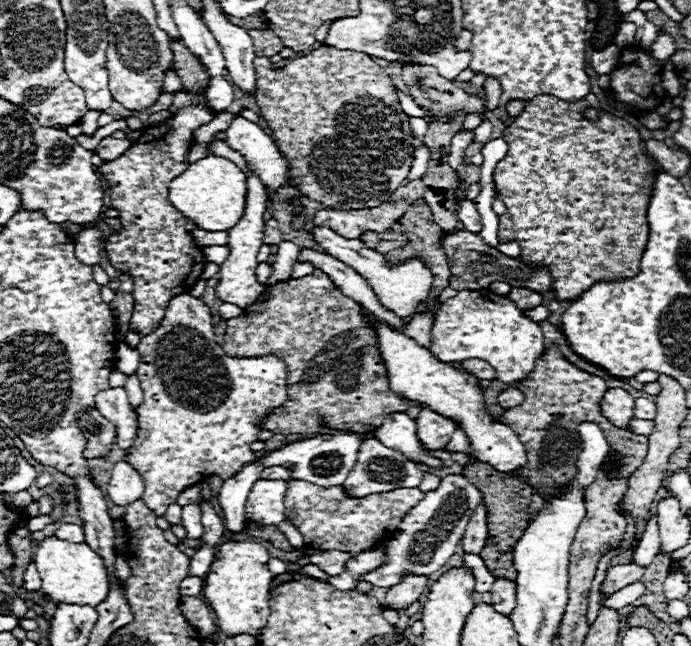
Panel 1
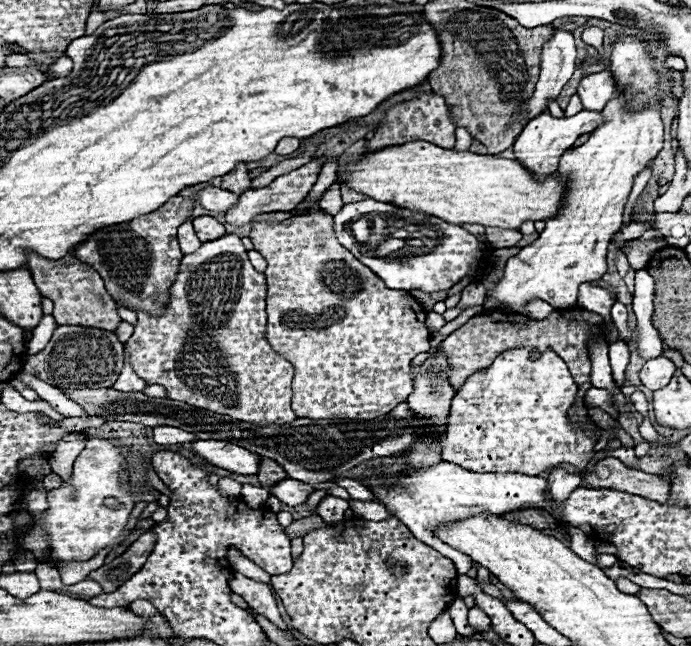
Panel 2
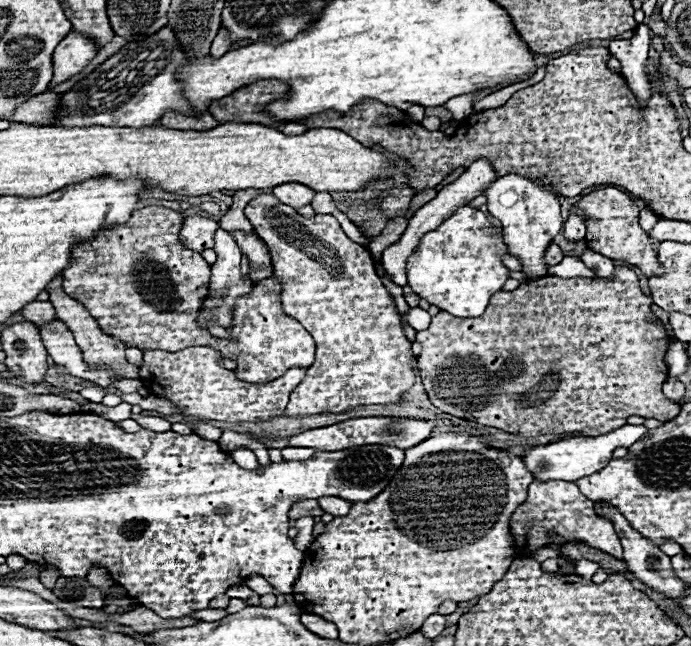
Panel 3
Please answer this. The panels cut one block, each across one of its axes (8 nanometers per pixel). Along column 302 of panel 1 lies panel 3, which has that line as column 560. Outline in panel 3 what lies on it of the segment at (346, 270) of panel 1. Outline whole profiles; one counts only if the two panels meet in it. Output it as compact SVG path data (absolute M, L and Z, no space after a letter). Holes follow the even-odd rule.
M550 244L550 246L548 246L548 250L546 250L546 256L544 256L546 264L548 264L548 266L554 266L554 264L558 264L562 258L564 258L564 254L562 254L560 246Z

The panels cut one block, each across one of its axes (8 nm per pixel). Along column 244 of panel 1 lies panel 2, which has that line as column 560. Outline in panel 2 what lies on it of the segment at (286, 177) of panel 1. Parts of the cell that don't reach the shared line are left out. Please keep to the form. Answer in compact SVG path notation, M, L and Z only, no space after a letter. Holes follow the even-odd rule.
M548 112L532 118L524 130L520 132L518 140L514 142L514 154L516 154L516 160L520 164L524 164L524 168L528 168L528 172L532 172L532 176L536 176L538 182L546 180L548 176L556 174L558 172L558 164L560 164L560 158L562 154L574 146L574 142L582 136L582 134L588 134L592 130L596 130L598 126L604 124L602 120L602 112L592 112L592 114L576 114L576 116L570 116L570 118L552 118Z

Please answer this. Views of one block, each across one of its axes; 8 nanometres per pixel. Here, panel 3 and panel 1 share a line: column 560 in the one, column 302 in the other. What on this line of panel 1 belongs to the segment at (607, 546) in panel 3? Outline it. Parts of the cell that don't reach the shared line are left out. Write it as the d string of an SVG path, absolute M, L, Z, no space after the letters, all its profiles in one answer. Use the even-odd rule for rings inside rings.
M290 480L286 492L286 520L298 528L304 544L314 550L344 550L350 554L364 552L372 544L390 538L404 516L422 500L418 488L398 488L366 498L350 498L342 486L316 486L304 480Z

